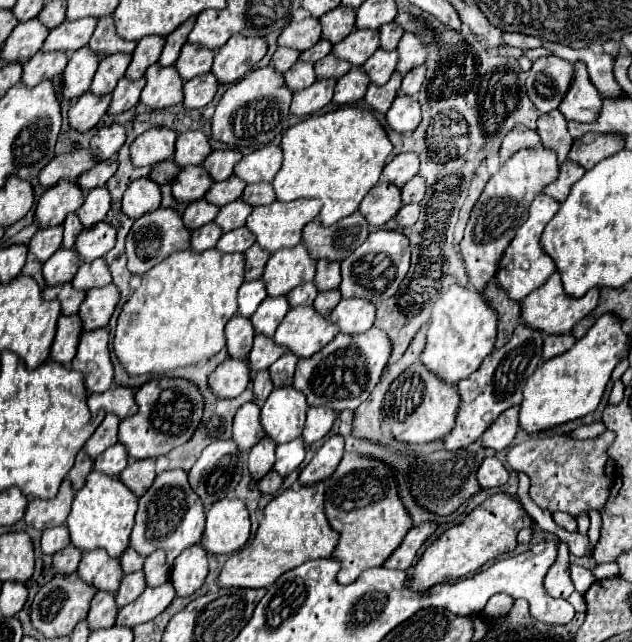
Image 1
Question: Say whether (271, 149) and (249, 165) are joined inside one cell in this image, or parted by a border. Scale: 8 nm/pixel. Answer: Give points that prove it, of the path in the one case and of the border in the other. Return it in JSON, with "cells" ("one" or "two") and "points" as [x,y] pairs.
{"cells":"one","points":[[260,161]]}

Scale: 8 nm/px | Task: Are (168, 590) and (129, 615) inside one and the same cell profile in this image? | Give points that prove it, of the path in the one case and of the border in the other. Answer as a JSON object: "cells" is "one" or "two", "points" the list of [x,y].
{"cells":"one","points":[[151,600],[139,617]]}

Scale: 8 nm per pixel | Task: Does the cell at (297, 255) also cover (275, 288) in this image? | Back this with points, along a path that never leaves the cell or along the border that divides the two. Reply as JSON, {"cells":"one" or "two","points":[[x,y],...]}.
{"cells":"one","points":[[279,279]]}

